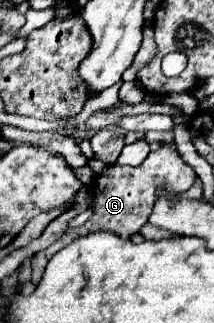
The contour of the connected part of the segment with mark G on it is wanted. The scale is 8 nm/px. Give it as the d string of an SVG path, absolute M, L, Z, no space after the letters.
M168 143L160 145L160 149L150 151L150 155L144 159L142 165L138 167L122 167L122 165L108 165L104 169L104 173L100 173L94 181L94 195L92 195L92 209L94 215L78 229L68 229L54 245L50 245L48 249L36 253L32 257L32 283L38 285L42 279L42 273L46 269L46 263L66 245L70 245L74 239L84 237L92 231L112 231L116 233L120 239L130 239L130 235L138 233L140 227L148 221L154 201L156 201L156 187L166 187L172 193L180 193L192 187L192 183L196 181L196 171L192 165L188 165L182 155L170 147Z

